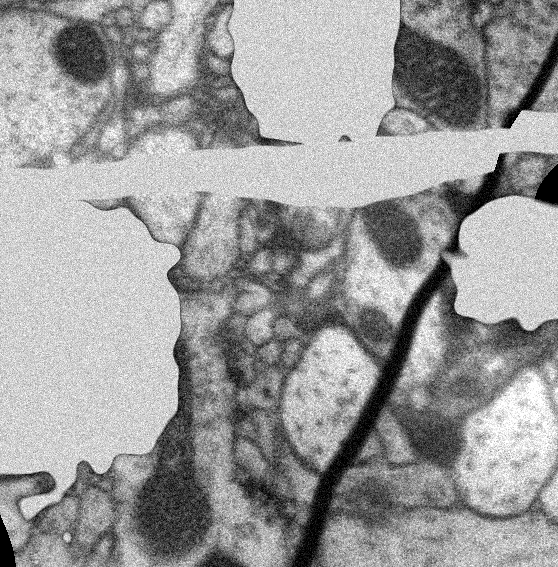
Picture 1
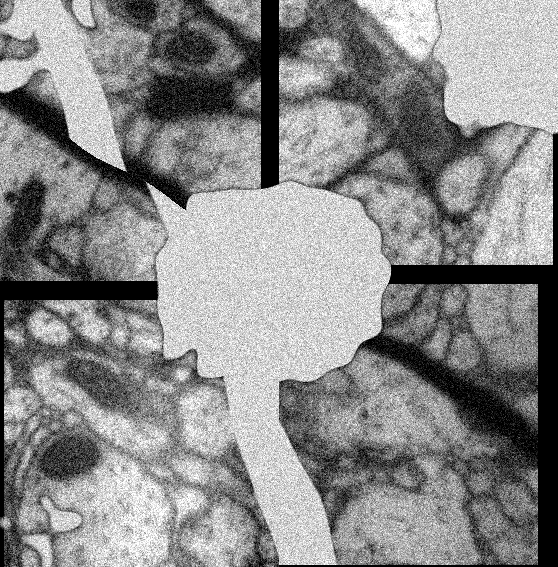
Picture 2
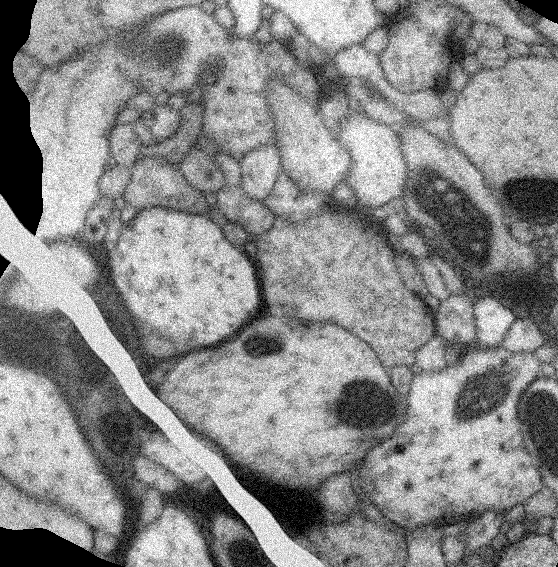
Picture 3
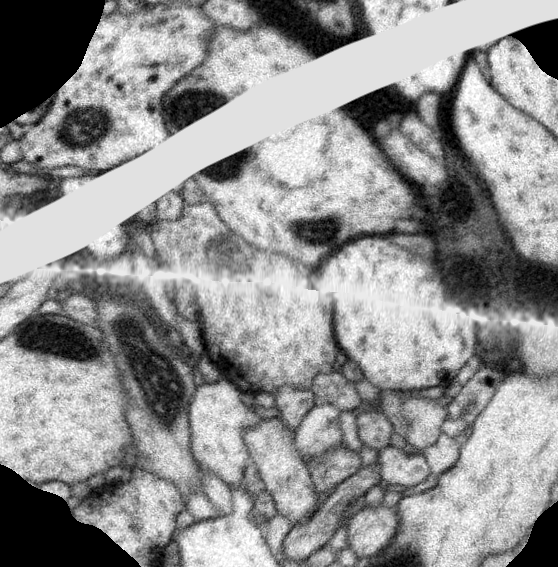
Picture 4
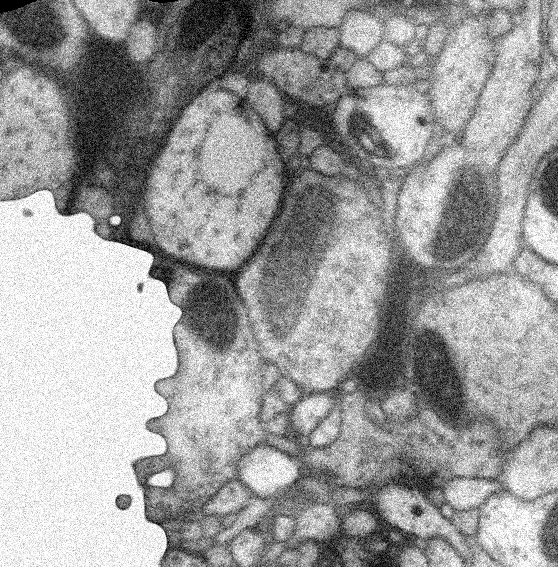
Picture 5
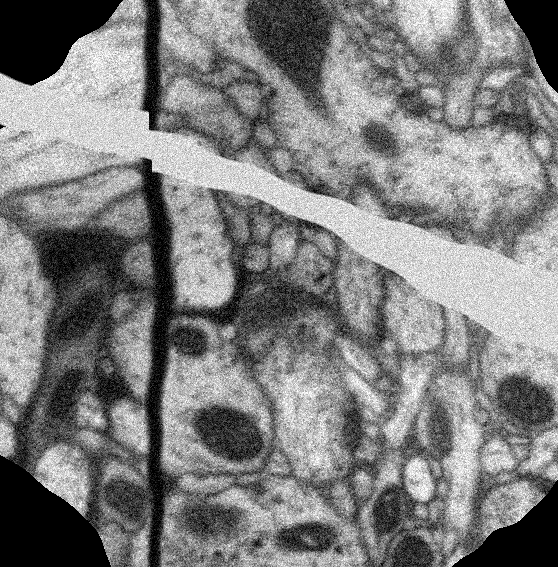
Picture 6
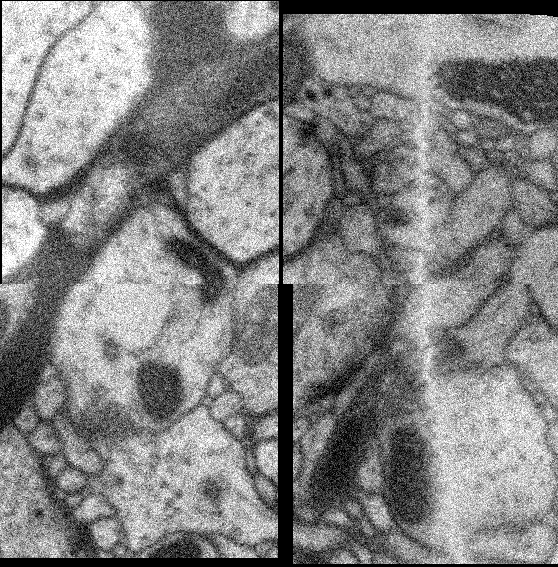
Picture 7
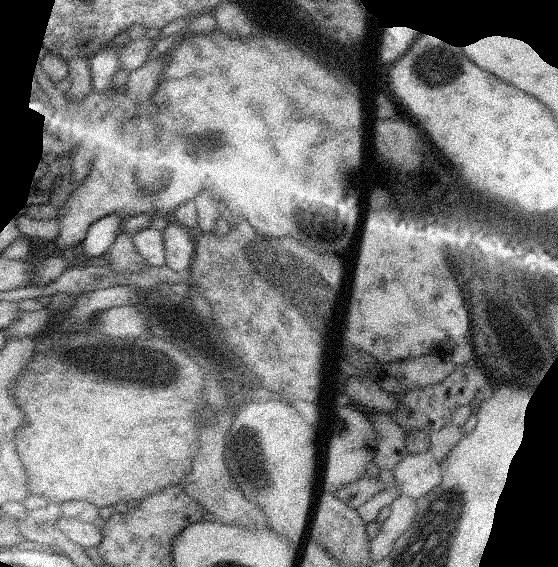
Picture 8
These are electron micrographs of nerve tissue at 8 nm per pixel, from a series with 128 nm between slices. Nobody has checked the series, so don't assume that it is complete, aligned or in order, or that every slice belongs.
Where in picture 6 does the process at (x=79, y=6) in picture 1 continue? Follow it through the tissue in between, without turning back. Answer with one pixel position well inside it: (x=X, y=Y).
(x=544, y=446)

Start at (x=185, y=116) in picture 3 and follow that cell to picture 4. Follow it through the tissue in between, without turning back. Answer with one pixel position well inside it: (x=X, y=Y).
(x=302, y=541)

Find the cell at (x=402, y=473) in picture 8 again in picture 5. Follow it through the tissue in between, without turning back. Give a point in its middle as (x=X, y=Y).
(x=361, y=30)

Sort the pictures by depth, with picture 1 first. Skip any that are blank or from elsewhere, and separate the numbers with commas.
1, 6, 2, 3, 4, 7, 8, 5

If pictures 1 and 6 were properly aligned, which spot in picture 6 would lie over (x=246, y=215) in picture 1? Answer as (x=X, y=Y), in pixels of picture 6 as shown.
(x=349, y=363)

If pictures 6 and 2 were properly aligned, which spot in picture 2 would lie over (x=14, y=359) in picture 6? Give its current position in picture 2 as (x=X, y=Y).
(x=411, y=20)

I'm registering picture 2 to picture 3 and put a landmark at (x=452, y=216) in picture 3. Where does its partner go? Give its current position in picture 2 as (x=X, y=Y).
(x=146, y=402)

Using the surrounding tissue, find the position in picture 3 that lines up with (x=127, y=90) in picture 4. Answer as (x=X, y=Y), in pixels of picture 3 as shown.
(x=444, y=426)

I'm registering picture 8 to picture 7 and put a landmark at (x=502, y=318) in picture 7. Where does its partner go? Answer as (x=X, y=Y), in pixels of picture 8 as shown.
(x=216, y=484)

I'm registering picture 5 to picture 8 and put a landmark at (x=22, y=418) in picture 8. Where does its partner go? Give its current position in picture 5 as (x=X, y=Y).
(x=541, y=442)

